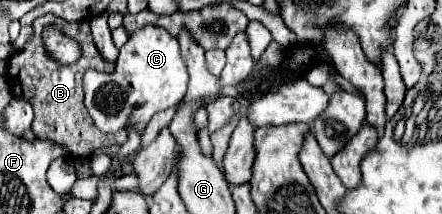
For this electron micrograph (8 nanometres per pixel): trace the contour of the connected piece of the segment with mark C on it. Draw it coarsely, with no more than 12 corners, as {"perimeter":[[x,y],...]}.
{"perimeter":[[141,27],[113,73],[85,71],[85,107],[103,133],[187,93],[179,41]]}

